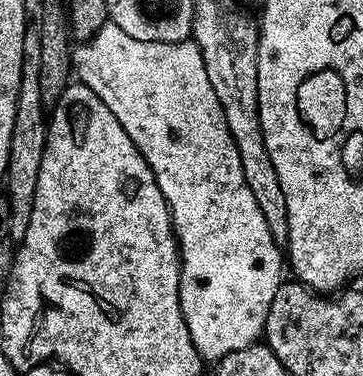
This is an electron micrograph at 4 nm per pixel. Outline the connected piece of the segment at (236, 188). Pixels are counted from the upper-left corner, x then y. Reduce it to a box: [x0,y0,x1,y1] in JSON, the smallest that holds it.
[72,21,286,360]

